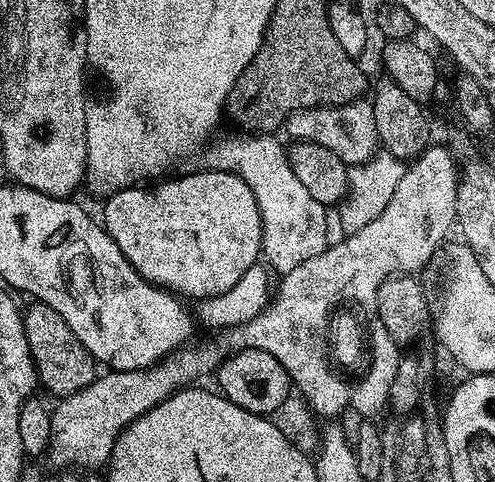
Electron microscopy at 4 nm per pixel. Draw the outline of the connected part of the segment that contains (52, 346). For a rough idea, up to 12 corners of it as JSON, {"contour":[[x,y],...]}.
{"contour":[[43,301],[22,313],[38,385],[61,399],[96,362]]}

